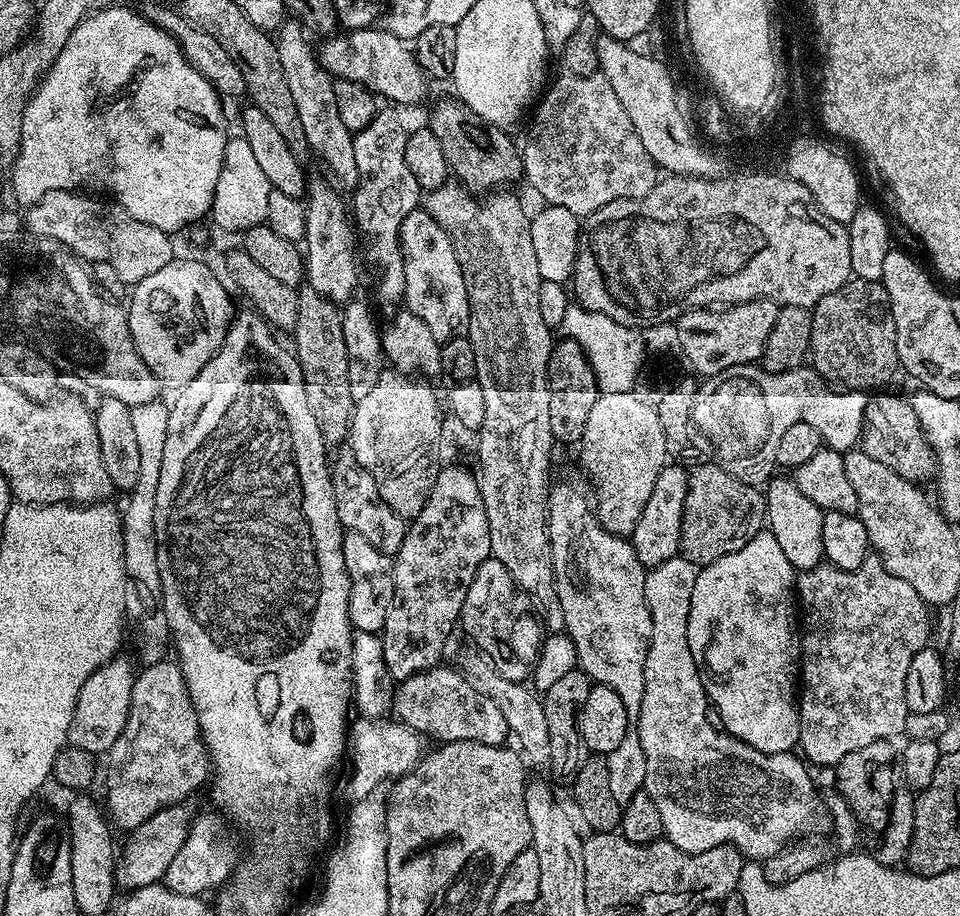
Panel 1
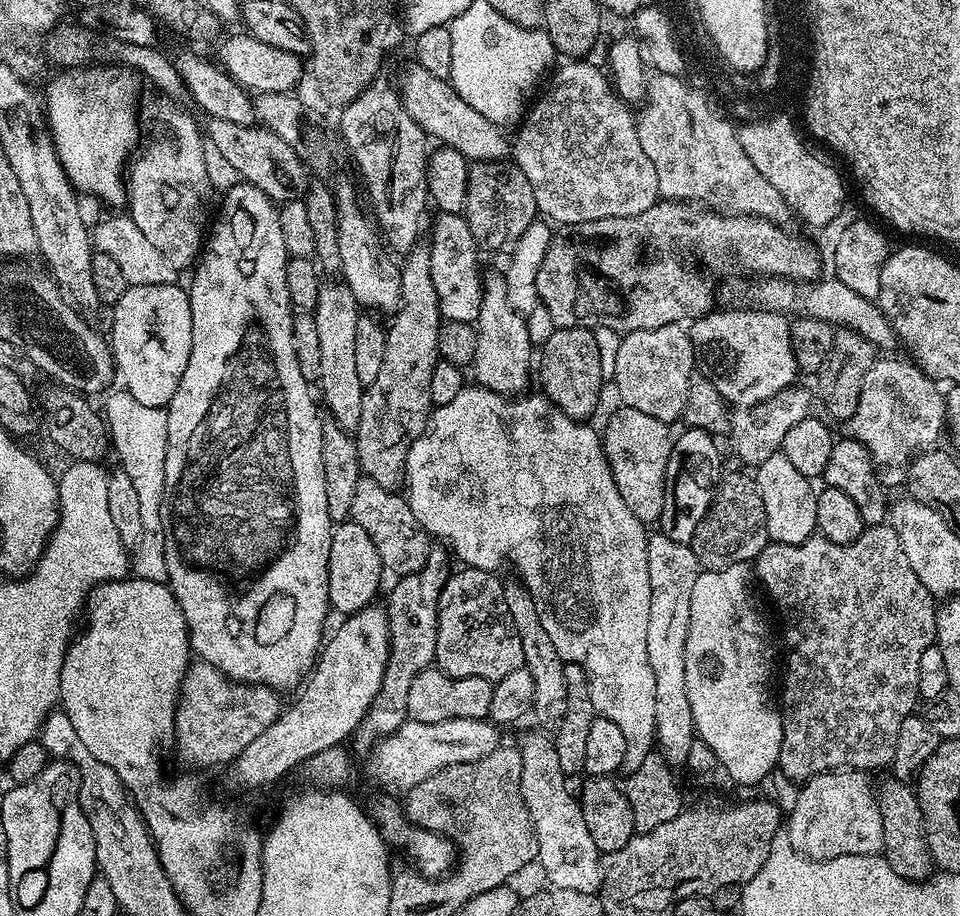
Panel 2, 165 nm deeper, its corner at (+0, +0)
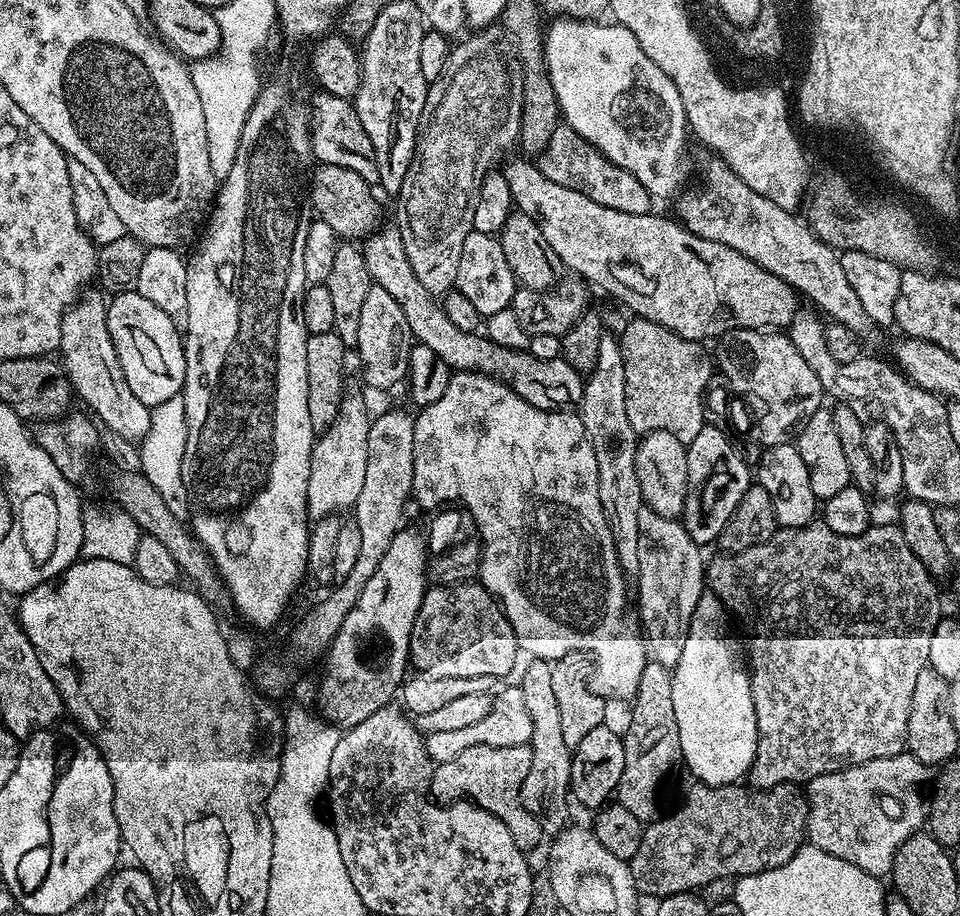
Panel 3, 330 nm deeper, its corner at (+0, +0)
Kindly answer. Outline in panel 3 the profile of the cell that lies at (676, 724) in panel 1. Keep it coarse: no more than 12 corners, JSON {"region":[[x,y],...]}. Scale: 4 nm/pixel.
{"region":[[638,514],[639,623],[675,669],[706,560],[680,520]]}

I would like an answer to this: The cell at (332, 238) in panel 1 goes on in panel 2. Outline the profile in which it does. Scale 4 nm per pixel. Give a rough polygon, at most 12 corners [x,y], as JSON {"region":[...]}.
{"region":[[325,283],[314,309],[326,402],[341,429],[360,425],[361,305]]}

